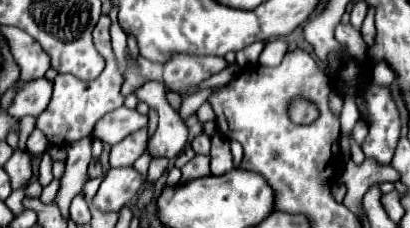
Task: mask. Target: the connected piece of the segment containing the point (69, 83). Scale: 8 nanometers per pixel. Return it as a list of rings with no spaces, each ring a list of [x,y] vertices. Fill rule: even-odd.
[[[101,16],[93,30],[95,48],[105,58],[105,70],[101,72],[101,76],[95,80],[89,80],[89,82],[77,80],[71,74],[59,74],[55,78],[53,98],[51,98],[47,110],[37,118],[37,128],[47,136],[49,144],[63,146],[63,144],[71,144],[79,138],[89,136],[93,132],[93,126],[97,124],[97,120],[101,120],[111,110],[123,106],[123,96],[121,96],[123,78],[117,74],[117,66],[115,66],[115,58],[113,58],[113,50],[111,50],[111,38],[109,38],[109,24],[111,24],[109,16]]]

